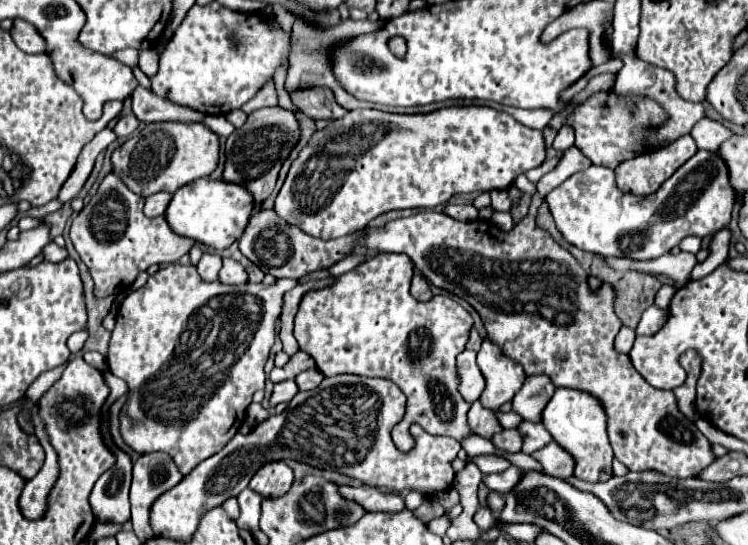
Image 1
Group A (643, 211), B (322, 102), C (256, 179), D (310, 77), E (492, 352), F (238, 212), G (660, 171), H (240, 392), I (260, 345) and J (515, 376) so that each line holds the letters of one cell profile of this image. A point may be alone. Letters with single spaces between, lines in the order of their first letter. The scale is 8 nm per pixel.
A
B
C
D
E J
F
G
H I

